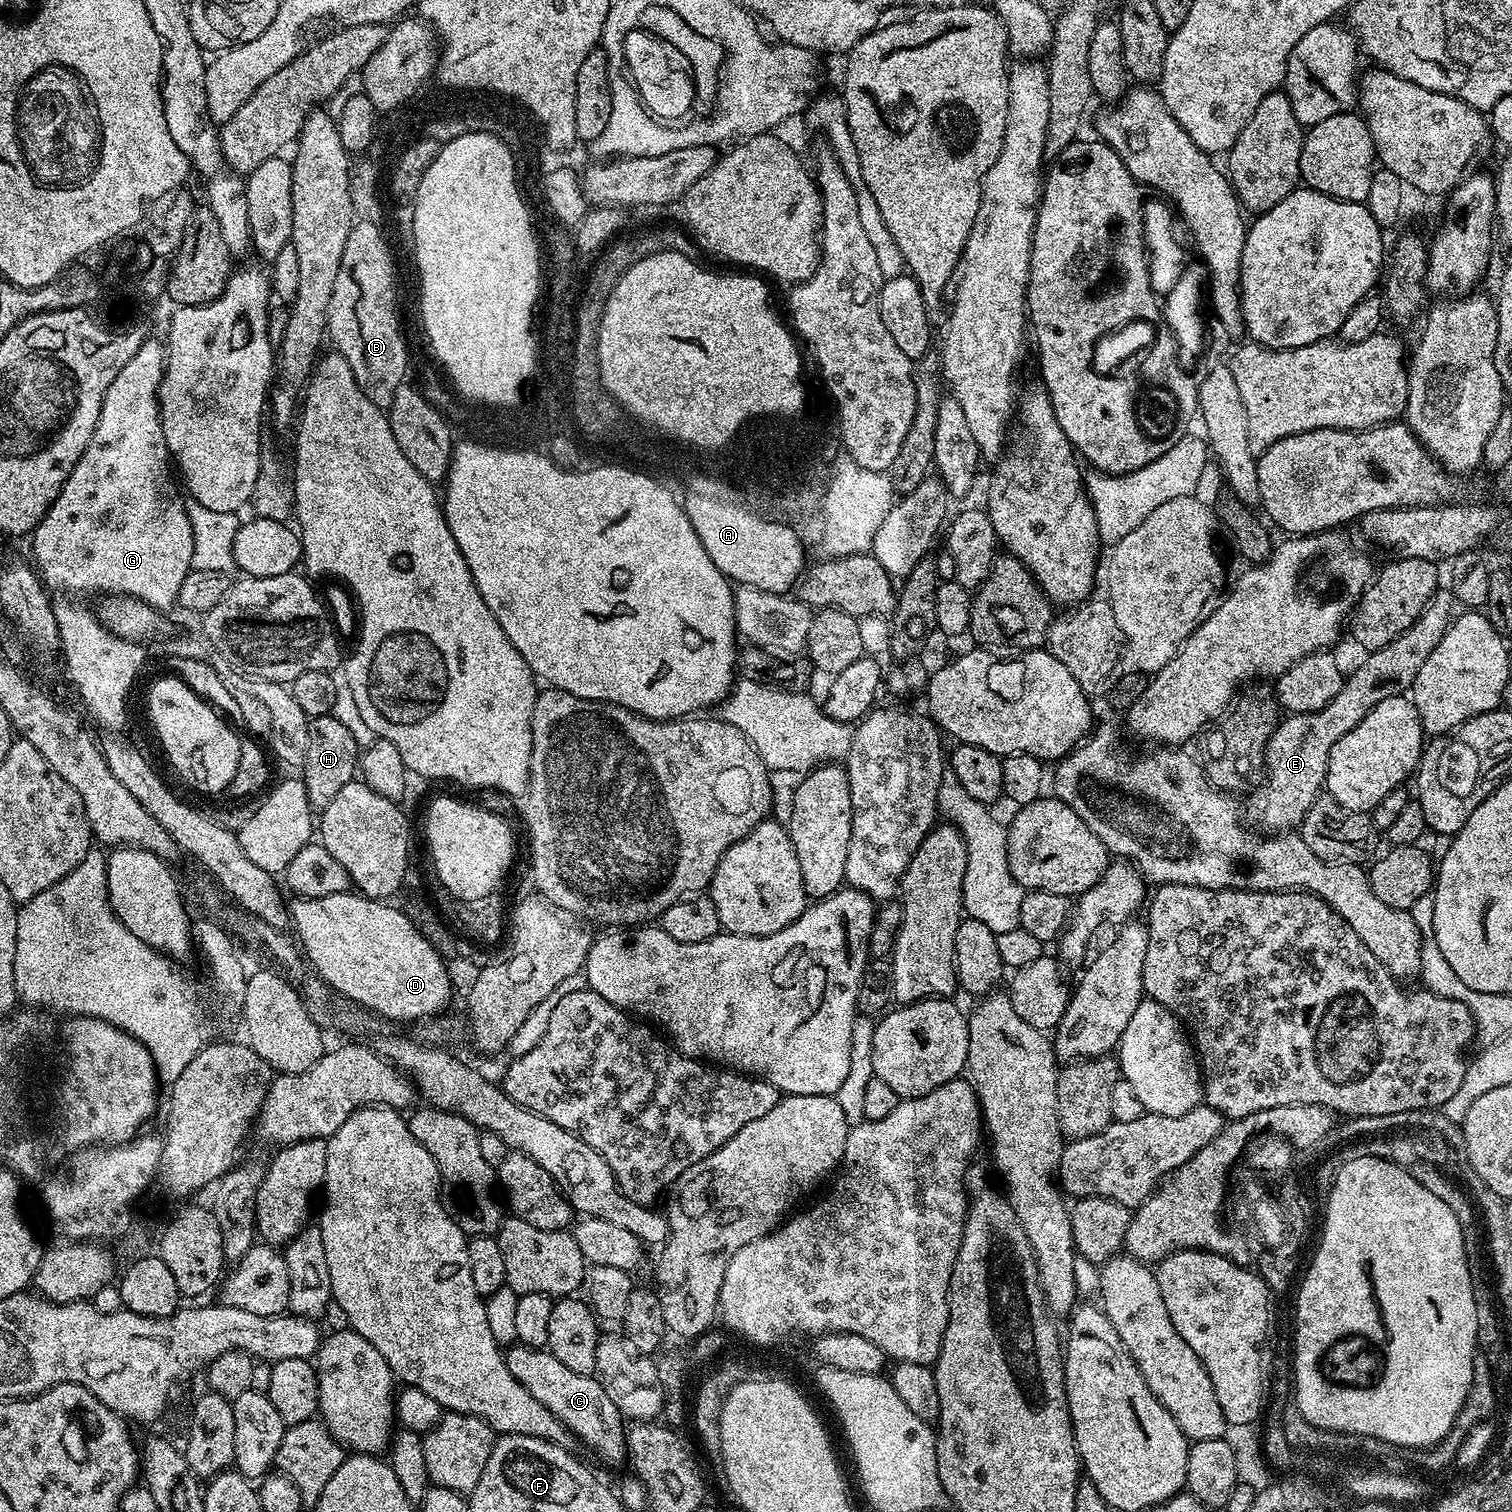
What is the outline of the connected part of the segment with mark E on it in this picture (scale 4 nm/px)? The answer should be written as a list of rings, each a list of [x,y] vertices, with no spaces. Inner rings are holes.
[[[1437,587],[1422,614],[1394,642],[1369,651],[1368,656],[1353,672],[1349,671],[1342,690],[1322,710],[1288,714],[1277,723],[1262,753],[1262,764],[1268,767],[1268,784],[1264,784],[1248,800],[1246,816],[1257,824],[1257,829],[1268,834],[1279,834],[1295,829],[1304,820],[1306,810],[1321,795],[1328,779],[1330,750],[1342,734],[1350,734],[1378,702],[1403,696],[1411,689],[1422,662],[1430,658],[1434,646],[1442,642],[1449,624],[1458,612],[1458,601],[1451,587]]]

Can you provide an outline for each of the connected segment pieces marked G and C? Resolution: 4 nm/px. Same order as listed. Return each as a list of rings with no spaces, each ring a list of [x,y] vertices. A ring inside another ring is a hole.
[[[149,338],[138,354],[134,354],[134,358],[130,358],[130,362],[118,370],[118,378],[114,378],[106,390],[100,421],[82,458],[78,458],[70,478],[66,478],[58,498],[49,506],[40,525],[30,533],[31,559],[49,593],[69,592],[72,596],[88,596],[91,592],[128,595],[159,610],[168,610],[168,607],[176,604],[182,578],[186,578],[186,574],[193,569],[194,530],[190,530],[185,501],[180,501],[176,493],[177,481],[170,467],[166,438],[162,434],[159,398],[165,359],[165,345],[161,341],[159,344],[155,338]]]
[[[517,1343],[504,1352],[506,1366],[510,1366],[510,1374],[561,1420],[577,1441],[580,1440],[600,1460],[608,1464],[625,1463],[628,1454],[628,1437],[626,1420],[621,1416],[618,1406],[610,1402],[610,1394],[601,1386],[595,1375],[574,1374],[554,1354],[547,1350],[533,1350],[526,1344]]]

